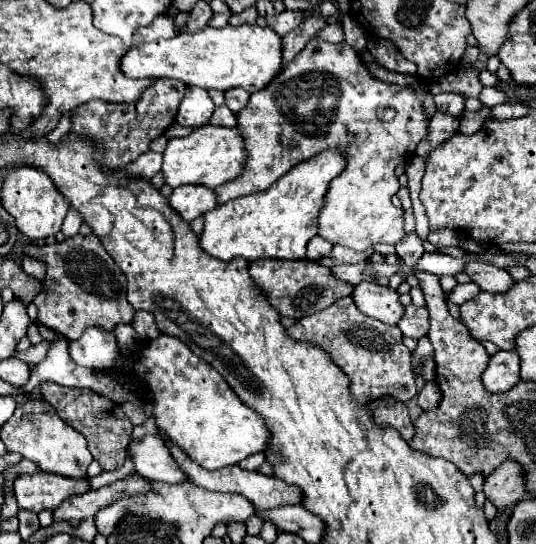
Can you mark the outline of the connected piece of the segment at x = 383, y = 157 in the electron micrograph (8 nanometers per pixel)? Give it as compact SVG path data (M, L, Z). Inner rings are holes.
M316 37L308 41L308 45L282 69L278 77L270 81L268 87L252 93L248 105L236 117L248 149L246 171L244 177L216 187L218 203L262 191L300 161L306 161L328 147L342 147L348 153L348 167L330 183L326 205L318 219L318 235L334 245L344 245L354 251L366 251L380 243L396 245L406 235L404 209L398 209L392 203L392 195L400 189L394 169L402 161L414 157L418 143L428 137L430 125L422 101L412 87L380 81L370 73L368 65L362 63L354 47L346 43L328 43Z

